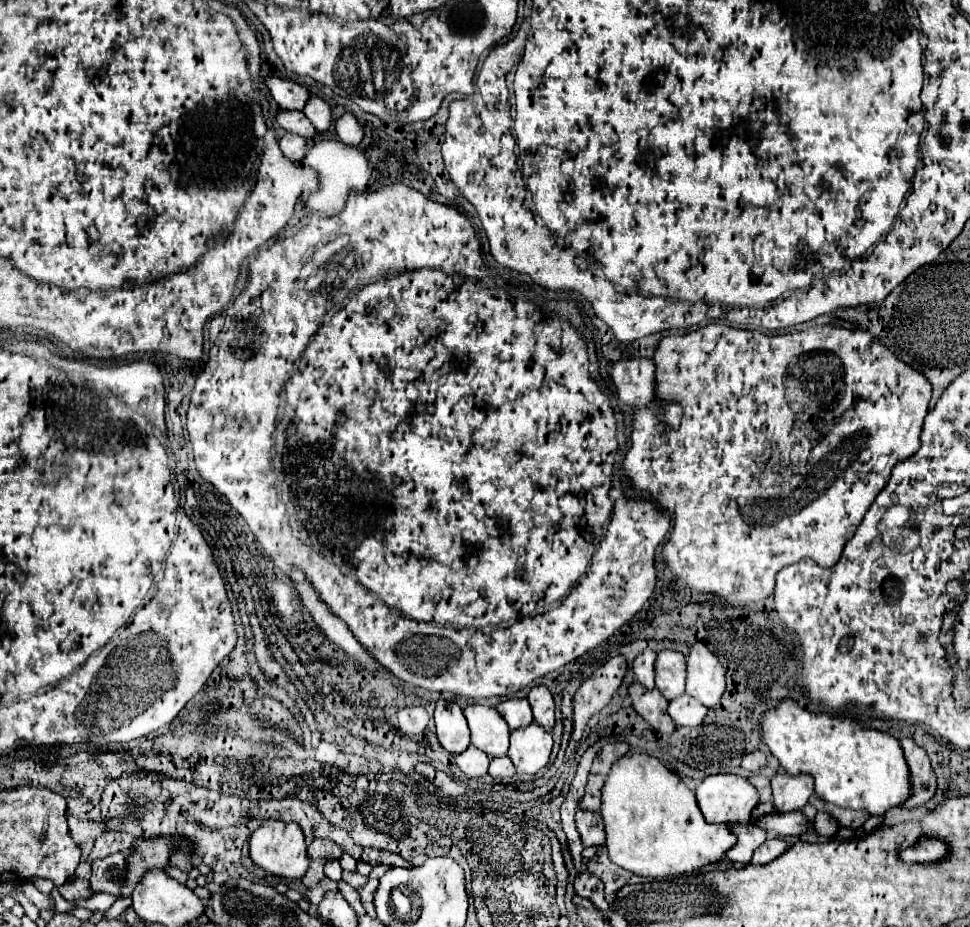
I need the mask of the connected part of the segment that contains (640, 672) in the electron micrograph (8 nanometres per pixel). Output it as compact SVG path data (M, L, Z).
M644 650L634 658L634 664L632 664L636 680L646 688L654 688L654 668L652 668L654 660L656 660L656 652Z

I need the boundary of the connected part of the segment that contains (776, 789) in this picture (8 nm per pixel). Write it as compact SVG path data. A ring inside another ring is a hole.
M776 774L772 778L772 800L778 812L802 810L814 794L814 780L810 774Z

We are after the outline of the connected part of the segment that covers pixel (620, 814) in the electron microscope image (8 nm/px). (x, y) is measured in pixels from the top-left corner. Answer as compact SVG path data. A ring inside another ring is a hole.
M646 752L626 754L612 764L602 786L600 814L606 830L608 858L638 876L670 876L692 872L694 868L720 860L726 850L736 844L736 836L732 836L728 824L708 824L696 804L694 792L658 758Z

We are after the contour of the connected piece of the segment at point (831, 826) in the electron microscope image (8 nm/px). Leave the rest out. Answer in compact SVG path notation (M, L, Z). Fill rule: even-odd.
M818 812L816 820L814 820L814 830L826 838L832 838L838 832L838 822L826 814L826 812Z

